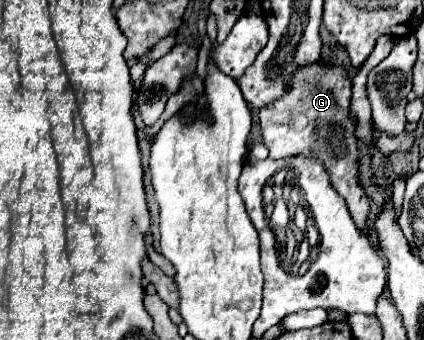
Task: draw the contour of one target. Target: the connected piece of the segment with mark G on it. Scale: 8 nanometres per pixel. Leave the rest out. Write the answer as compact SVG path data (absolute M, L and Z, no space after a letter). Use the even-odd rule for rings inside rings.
M325 62L309 64L307 68L299 70L299 76L295 76L295 84L291 84L291 92L287 92L283 100L277 100L275 104L271 104L271 108L259 112L261 136L263 144L269 148L271 158L295 156L311 148L317 150L319 158L323 160L323 164L327 164L327 170L331 172L331 182L335 184L335 190L345 198L355 224L365 234L369 204L357 182L359 152L355 144L353 120L349 116L349 98L351 78L341 66L329 66ZM315 124L321 124L319 136L313 134Z

